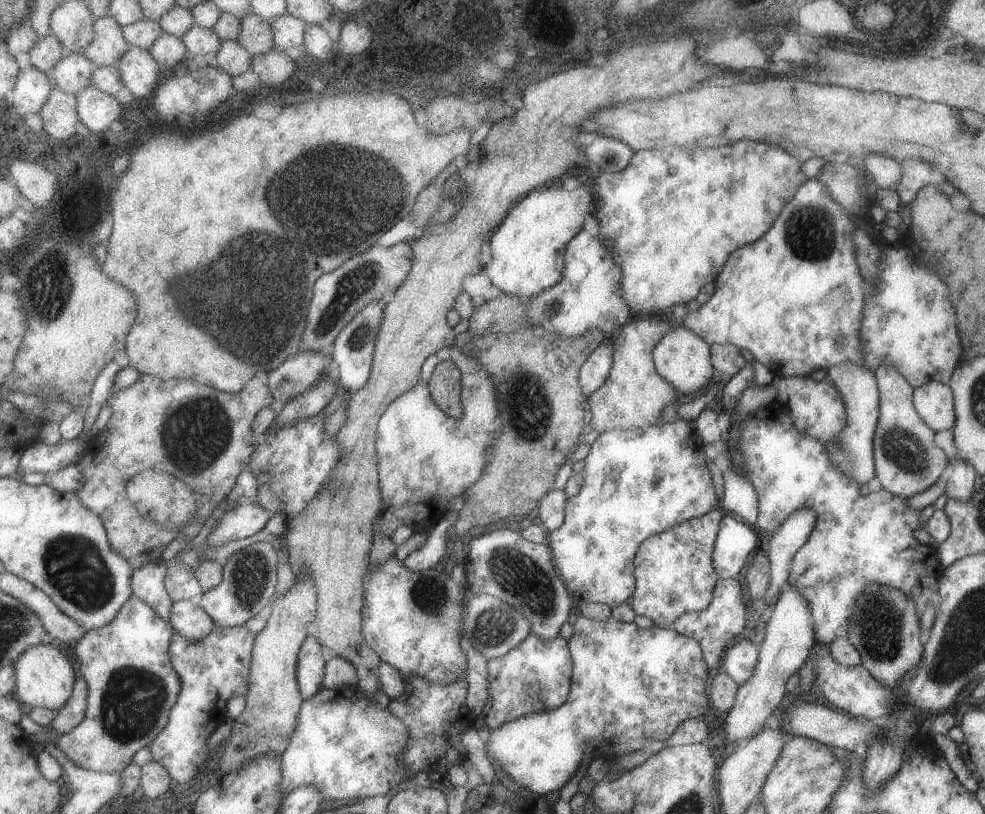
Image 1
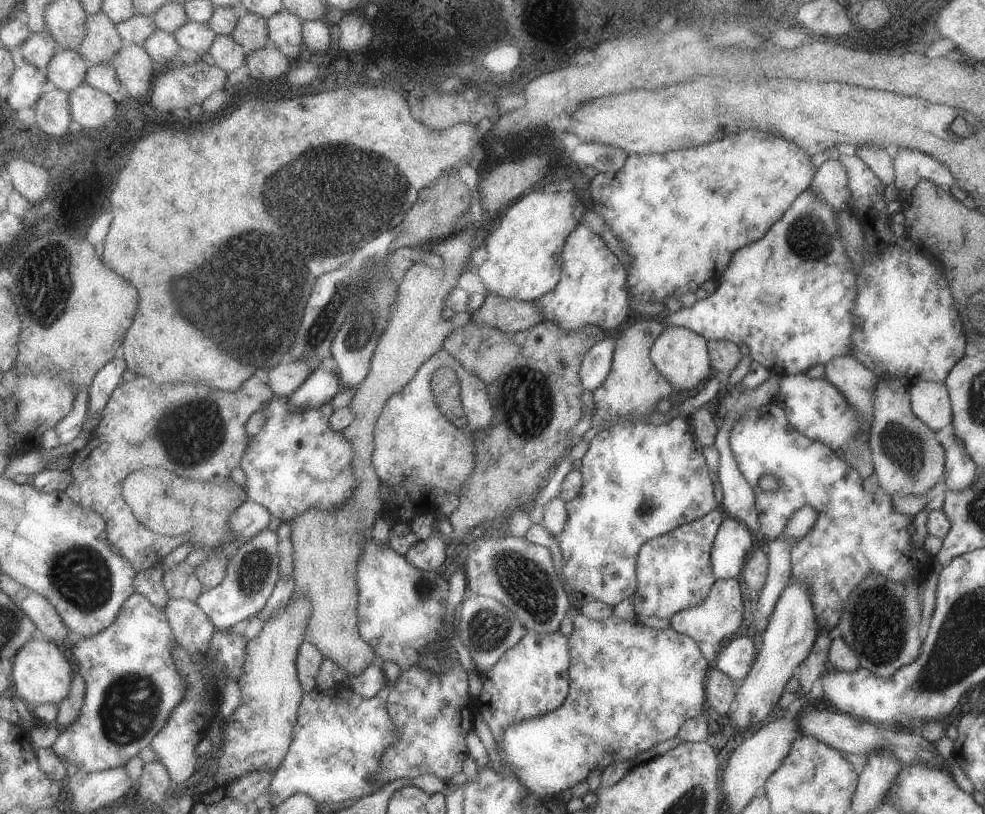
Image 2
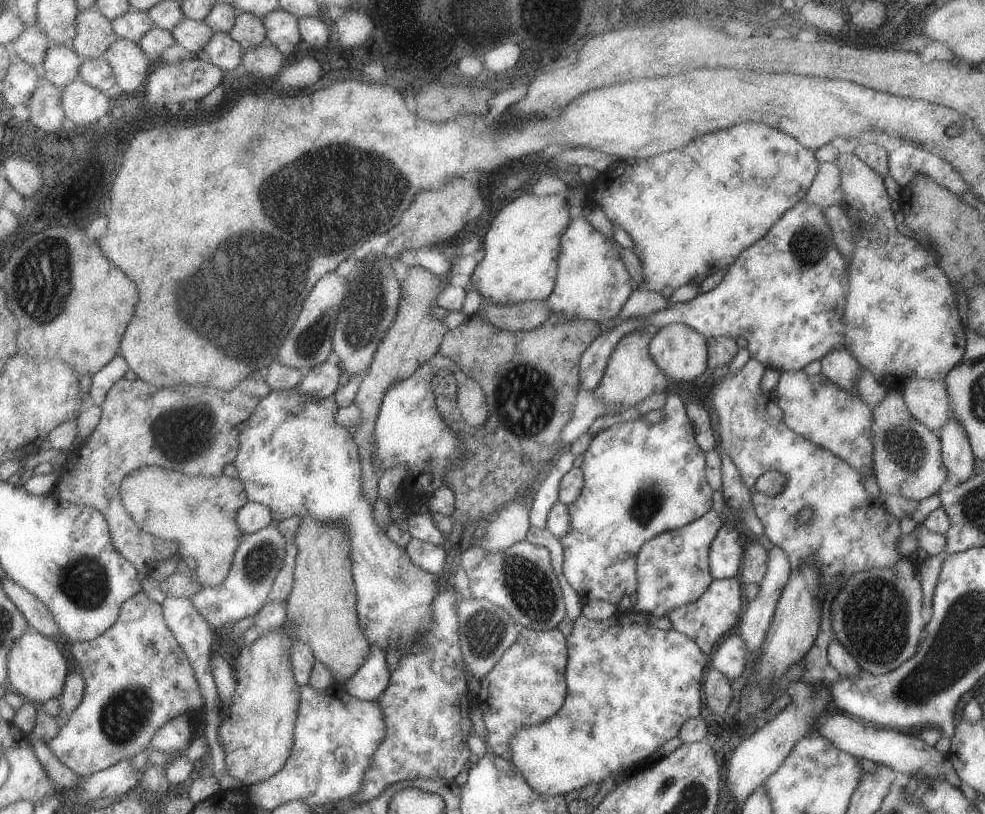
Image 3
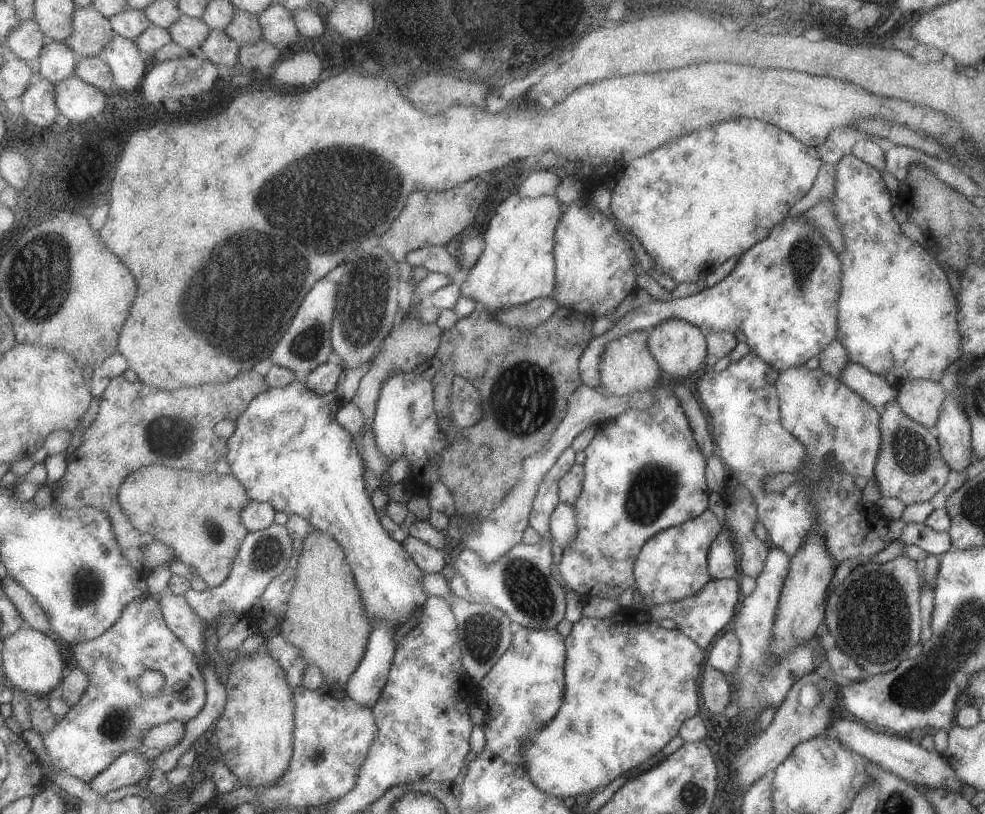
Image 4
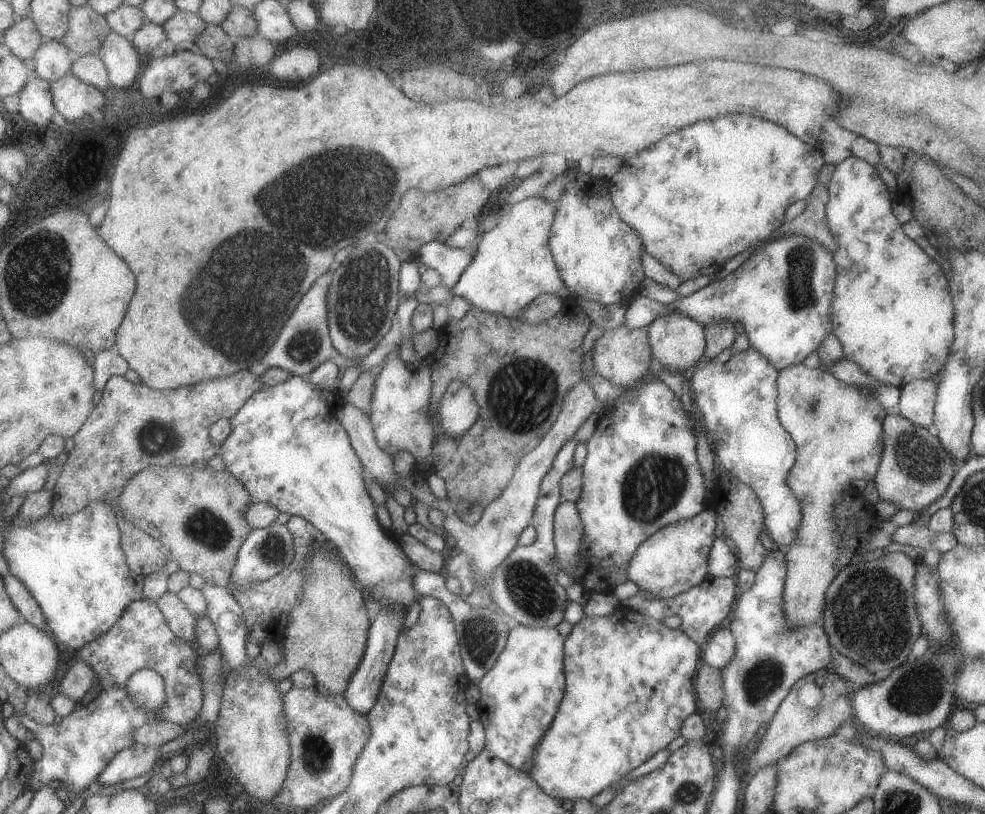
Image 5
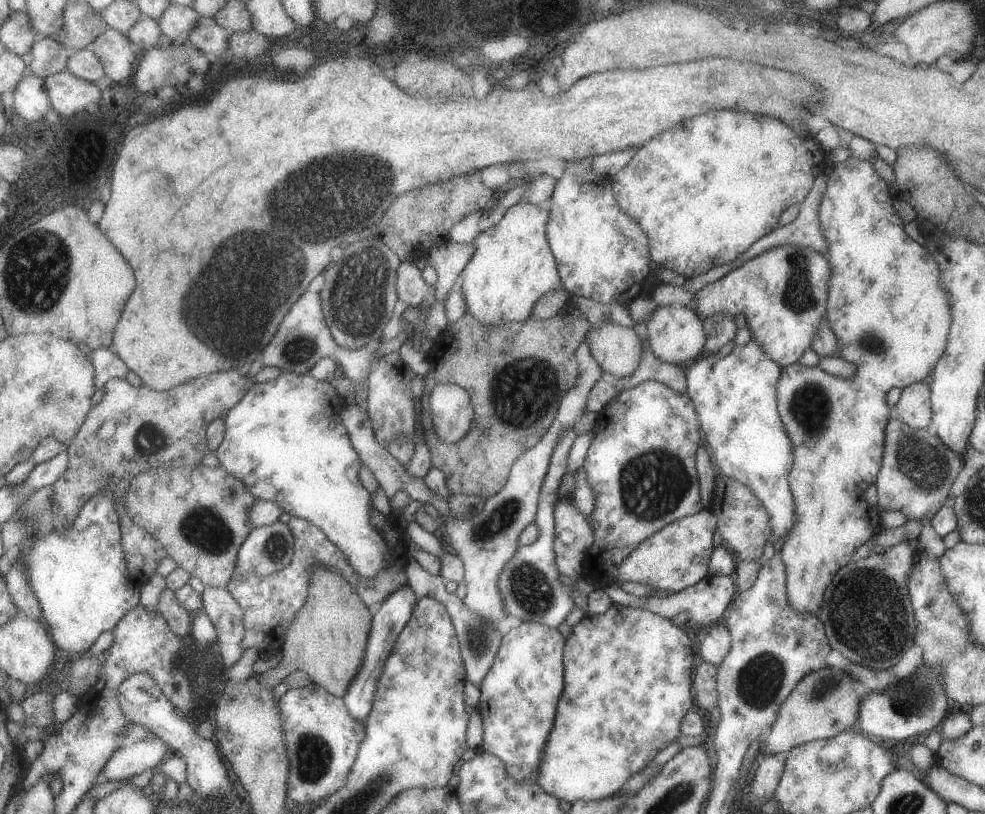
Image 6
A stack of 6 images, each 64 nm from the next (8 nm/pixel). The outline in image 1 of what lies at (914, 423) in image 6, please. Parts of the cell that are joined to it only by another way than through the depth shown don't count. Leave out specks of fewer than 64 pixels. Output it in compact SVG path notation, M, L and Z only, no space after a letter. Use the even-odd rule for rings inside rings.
M929 382L913 390L913 404L921 420L933 430L951 430L955 426L955 400L949 384Z

